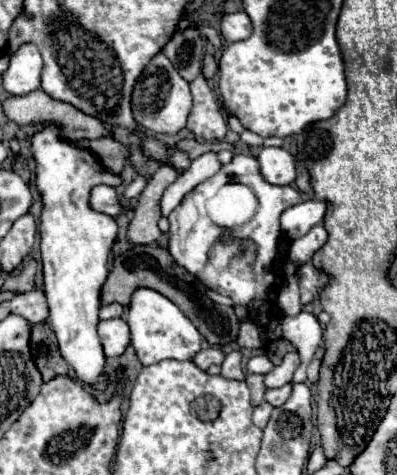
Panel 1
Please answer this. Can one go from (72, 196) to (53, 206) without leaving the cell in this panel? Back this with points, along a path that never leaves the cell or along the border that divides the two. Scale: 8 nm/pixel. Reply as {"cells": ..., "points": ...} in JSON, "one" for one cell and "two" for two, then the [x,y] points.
{"cells":"one","points":[[79,185],[62,188]]}

